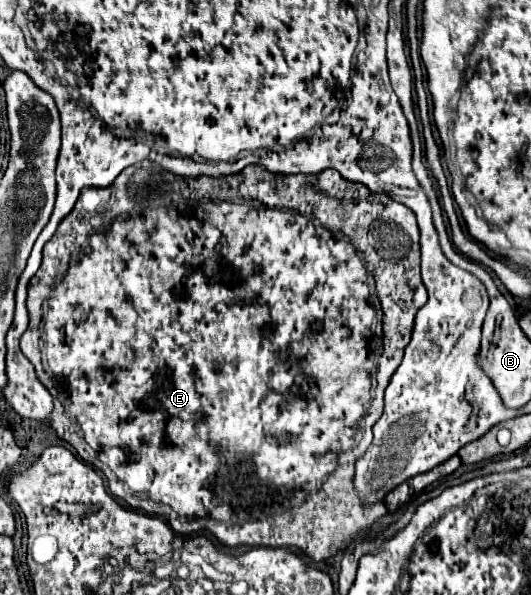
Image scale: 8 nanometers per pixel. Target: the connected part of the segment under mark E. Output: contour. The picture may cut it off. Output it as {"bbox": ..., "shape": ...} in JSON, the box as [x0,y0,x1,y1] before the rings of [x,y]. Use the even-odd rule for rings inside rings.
{"bbox":[20,165,428,561],"shape":[[[134,165],[124,169],[114,185],[102,189],[90,187],[90,203],[82,203],[82,195],[78,197],[74,211],[62,219],[54,237],[46,243],[38,275],[32,277],[28,287],[30,325],[20,339],[20,347],[36,367],[38,379],[54,397],[54,411],[50,415],[52,427],[60,439],[76,449],[82,461],[108,477],[112,495],[132,509],[160,515],[180,535],[210,531],[226,547],[296,547],[312,561],[334,557],[386,515],[384,503],[360,507],[361,501],[352,485],[352,465],[372,441],[372,425],[382,415],[384,389],[402,361],[404,347],[412,335],[416,311],[428,299],[426,287],[420,279],[420,231],[416,215],[388,195],[372,193],[366,185],[358,183],[358,195],[346,195],[346,199],[358,203],[358,251],[354,251],[354,245],[346,235],[334,235],[334,231],[326,231],[326,227],[318,227],[318,223],[310,223],[310,219],[302,215],[302,211],[314,211],[314,191],[310,191],[314,175],[274,175],[264,167],[248,165],[234,175],[220,179],[210,177],[208,203],[178,199],[178,203],[144,203],[142,207],[134,207],[130,183],[134,183]],[[368,275],[376,281],[376,297],[384,313],[378,359],[372,359],[376,309],[370,301]],[[46,297],[48,313],[44,319],[42,303]]]}

